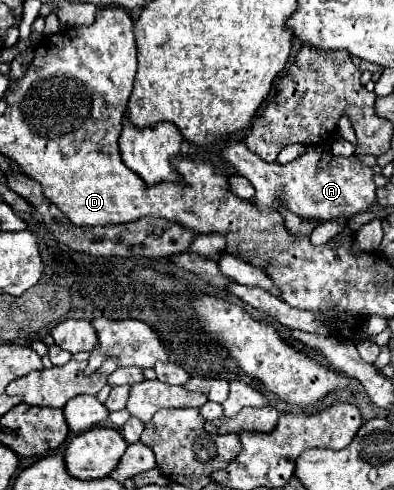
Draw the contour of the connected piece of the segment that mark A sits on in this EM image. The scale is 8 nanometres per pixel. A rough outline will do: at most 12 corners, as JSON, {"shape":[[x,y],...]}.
{"shape":[[241,141],[221,143],[225,161],[255,187],[259,209],[319,219],[375,203],[371,167],[319,147],[267,163]]}

